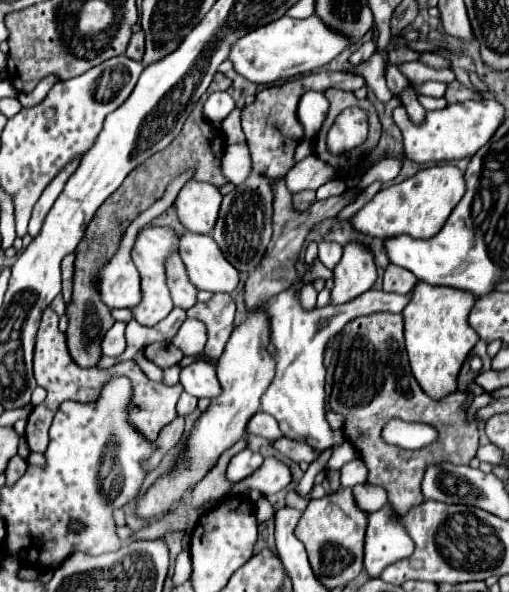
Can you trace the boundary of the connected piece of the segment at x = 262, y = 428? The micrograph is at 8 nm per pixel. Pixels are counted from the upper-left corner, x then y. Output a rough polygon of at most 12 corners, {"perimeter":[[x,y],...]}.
{"perimeter":[[257,412],[247,432],[275,442],[283,436],[275,418]]}

